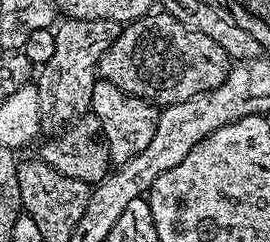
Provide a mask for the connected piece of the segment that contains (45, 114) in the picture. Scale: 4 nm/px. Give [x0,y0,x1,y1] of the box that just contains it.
[35,18,122,126]

